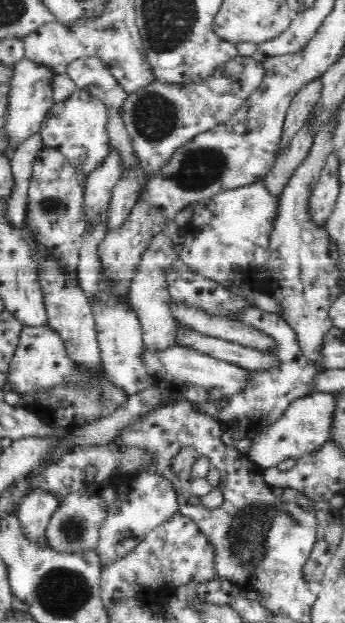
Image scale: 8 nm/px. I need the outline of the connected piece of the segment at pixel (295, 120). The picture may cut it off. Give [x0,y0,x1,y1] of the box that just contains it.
[282,77,324,147]

